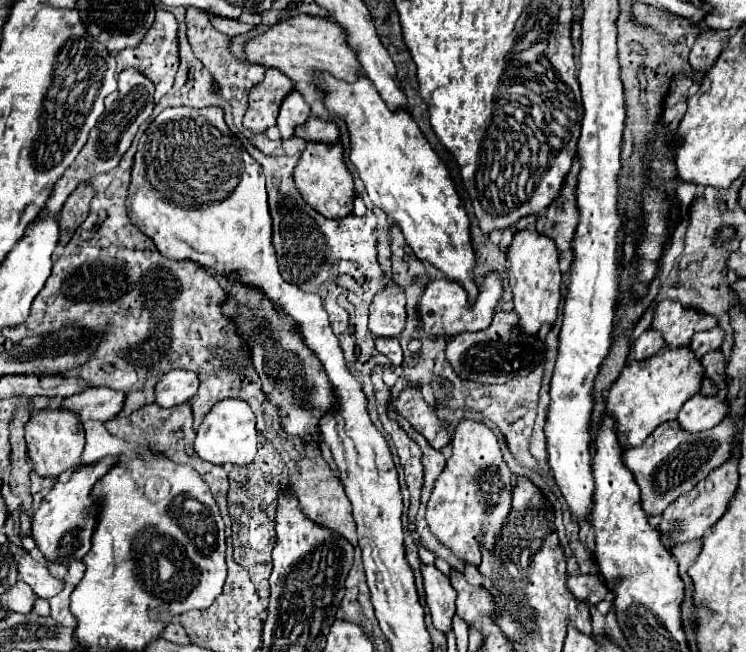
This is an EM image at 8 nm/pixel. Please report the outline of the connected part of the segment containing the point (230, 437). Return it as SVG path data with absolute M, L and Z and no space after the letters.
M226 398L226 400L220 400L206 414L204 422L198 428L194 448L196 448L198 458L202 458L210 464L244 466L244 464L252 462L252 458L256 456L256 444L258 444L258 432L256 432L256 416L252 412L252 408L244 400Z

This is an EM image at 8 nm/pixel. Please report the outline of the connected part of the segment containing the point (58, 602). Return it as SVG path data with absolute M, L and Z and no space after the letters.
M66 584L64 590L50 600L50 606L52 606L52 618L56 622L62 622L64 626L76 628L78 622L76 622L74 614L70 612L70 594L72 594L72 590L74 590L74 586L72 584Z

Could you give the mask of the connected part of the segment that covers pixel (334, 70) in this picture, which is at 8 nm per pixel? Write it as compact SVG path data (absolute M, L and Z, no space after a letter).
M300 14L286 22L274 24L264 34L252 38L246 44L246 58L250 58L254 64L282 70L296 84L314 82L324 72L346 82L354 82L358 80L358 74L362 74L362 64L356 56L356 50L348 44L342 26L332 18L308 14Z

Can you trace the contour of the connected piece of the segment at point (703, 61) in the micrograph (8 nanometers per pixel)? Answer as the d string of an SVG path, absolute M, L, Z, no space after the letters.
M706 30L706 32L702 32L694 40L694 46L690 50L690 66L698 72L708 70L716 62L718 54L722 52L724 36L728 36L728 32L724 32L724 30Z

